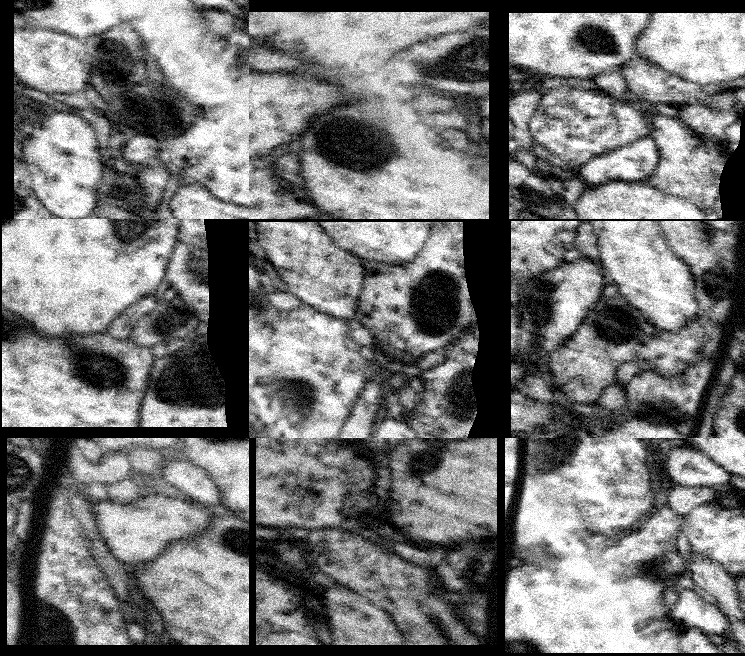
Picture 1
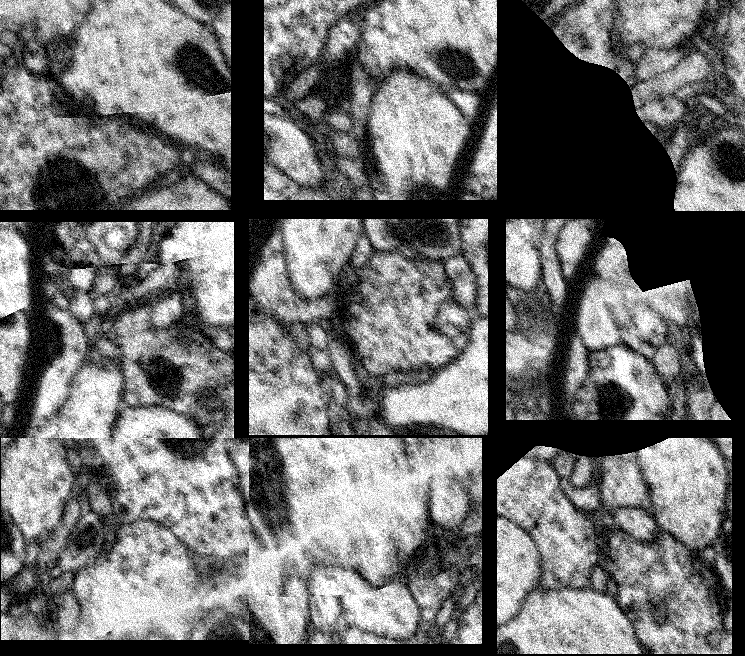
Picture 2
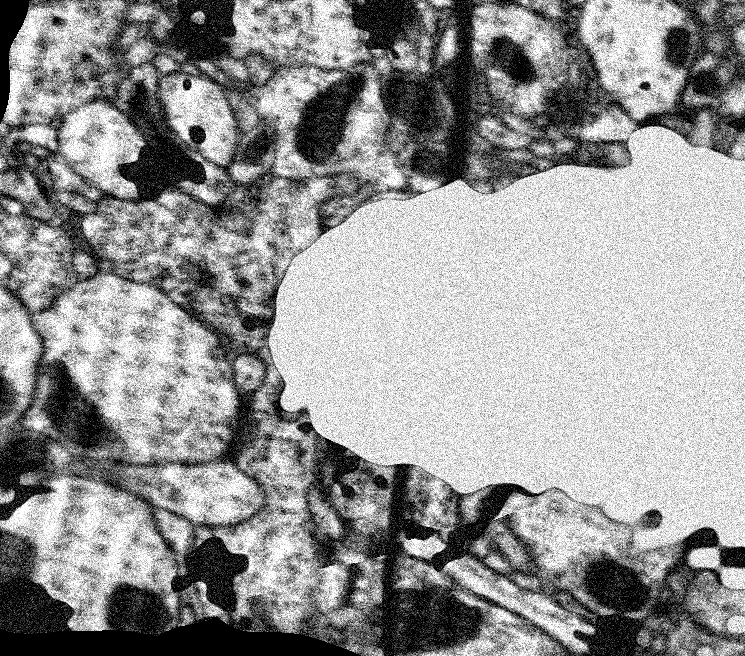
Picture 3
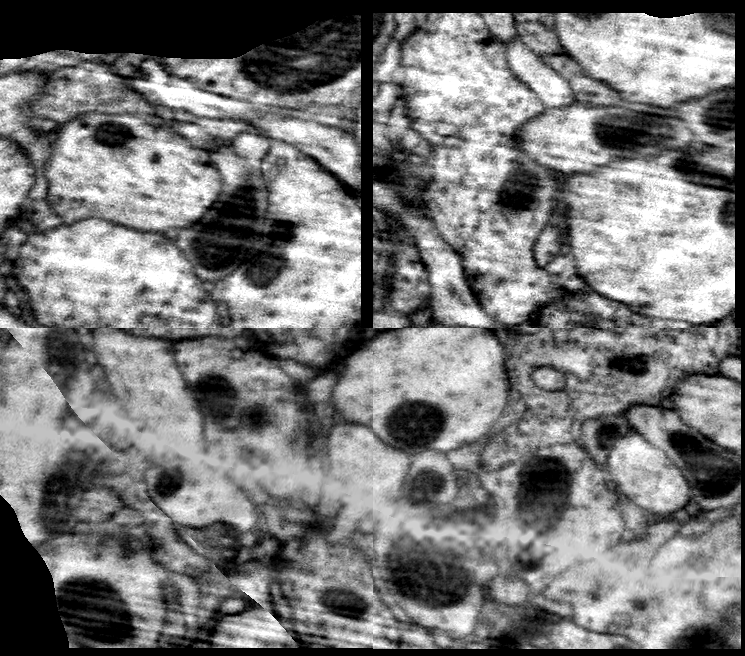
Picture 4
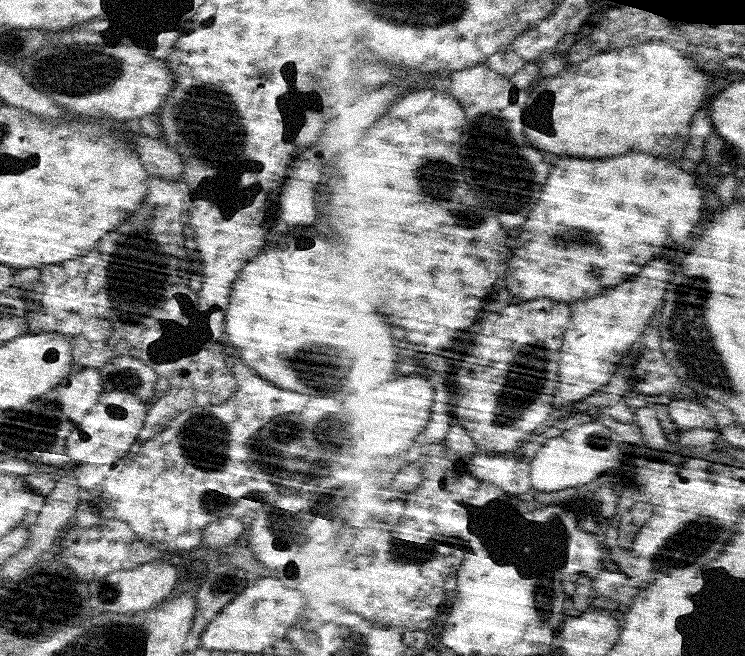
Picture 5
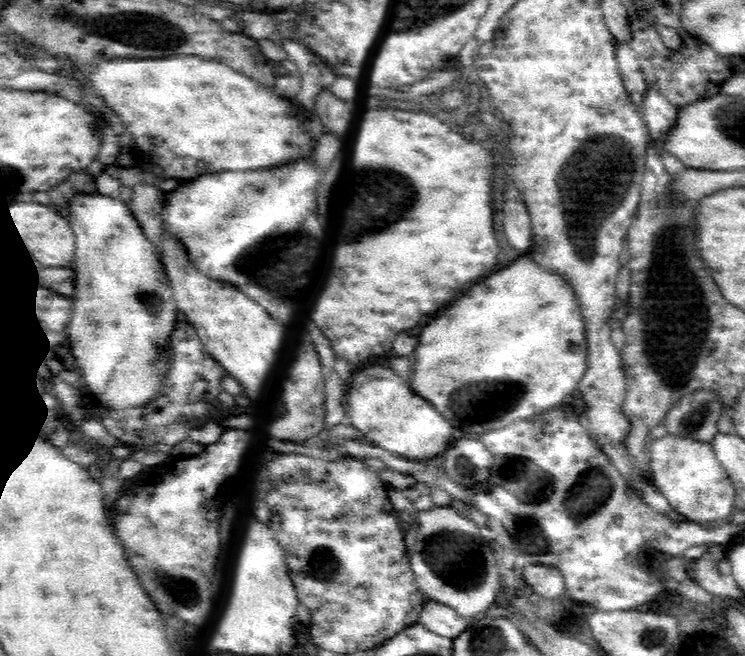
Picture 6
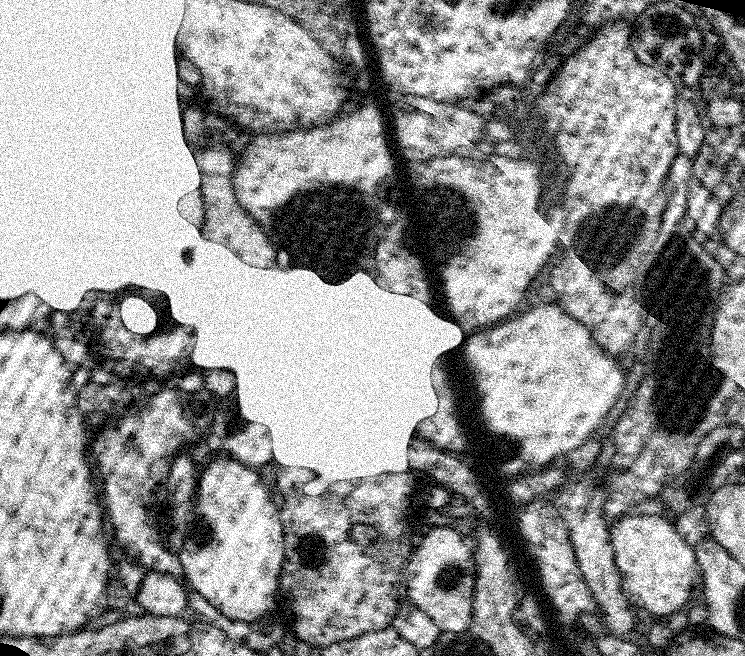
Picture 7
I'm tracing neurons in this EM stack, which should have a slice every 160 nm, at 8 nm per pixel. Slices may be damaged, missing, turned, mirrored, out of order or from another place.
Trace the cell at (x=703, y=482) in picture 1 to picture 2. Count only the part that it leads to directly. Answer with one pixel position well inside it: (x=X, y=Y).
(x=448, y=504)

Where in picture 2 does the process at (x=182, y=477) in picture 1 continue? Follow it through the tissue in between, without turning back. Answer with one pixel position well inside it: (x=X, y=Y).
(x=326, y=608)

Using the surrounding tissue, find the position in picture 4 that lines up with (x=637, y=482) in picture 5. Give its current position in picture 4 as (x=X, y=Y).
(x=164, y=556)

